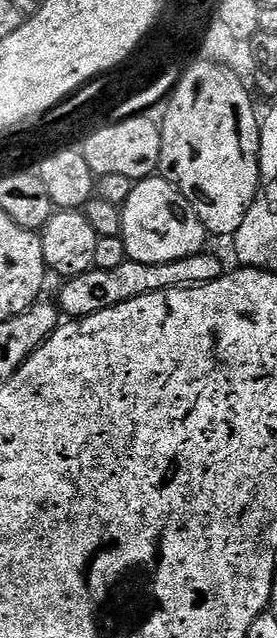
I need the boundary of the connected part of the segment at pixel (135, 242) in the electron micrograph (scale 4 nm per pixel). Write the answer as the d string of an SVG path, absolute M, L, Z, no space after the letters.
M153 175L133 184L130 199L122 207L122 231L120 237L126 243L128 260L157 265L158 263L174 263L178 259L186 259L195 253L205 252L207 241L210 241L208 228L198 219L191 203L167 181L165 177Z

